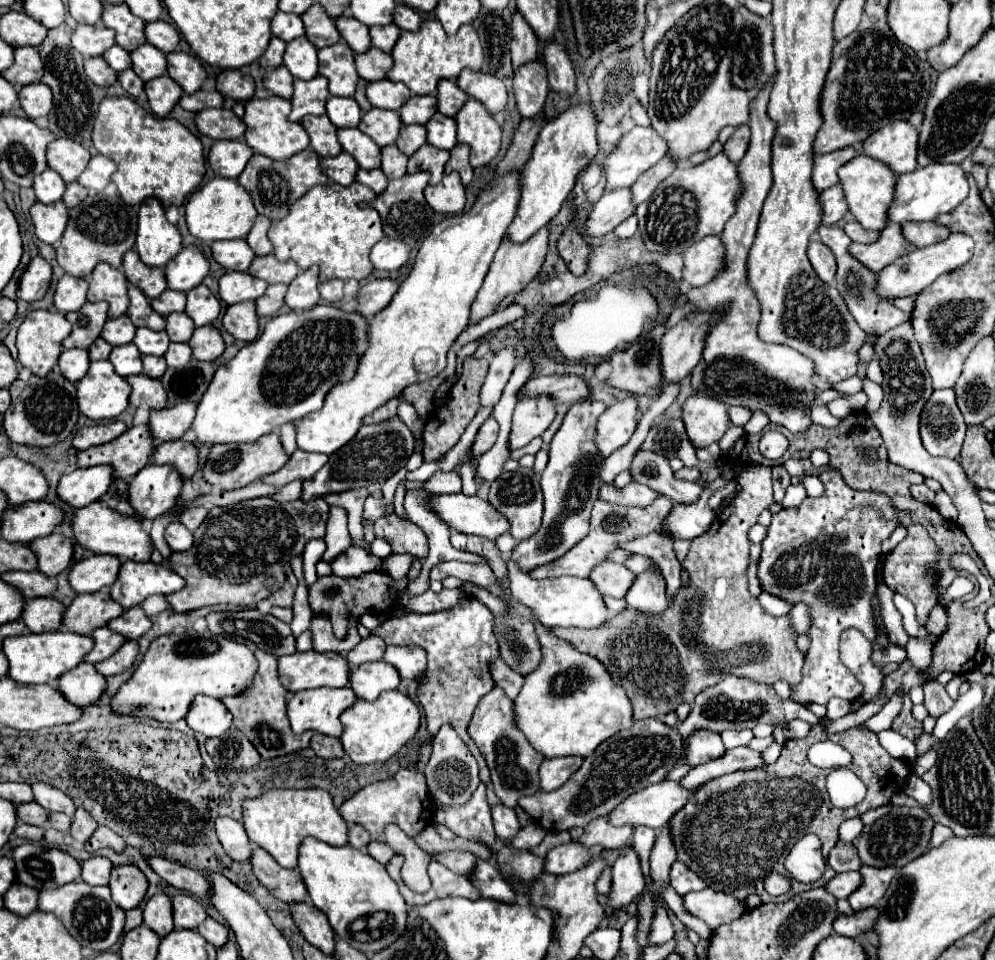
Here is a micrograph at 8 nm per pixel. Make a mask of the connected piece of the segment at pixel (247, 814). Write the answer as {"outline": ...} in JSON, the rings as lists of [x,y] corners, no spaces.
{"outline":[[[272,789],[256,799],[244,801],[242,813],[242,823],[250,841],[266,849],[278,865],[286,869],[296,869],[300,841],[304,841],[304,837],[314,837],[338,847],[348,843],[348,827],[334,807],[332,797],[322,789]]]}

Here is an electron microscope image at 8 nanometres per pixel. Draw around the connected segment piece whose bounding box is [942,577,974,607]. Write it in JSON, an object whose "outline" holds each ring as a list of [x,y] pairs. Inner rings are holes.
{"outline":[[[956,577],[956,579],[952,581],[952,585],[944,591],[944,595],[942,595],[942,605],[946,607],[946,605],[952,603],[954,599],[962,599],[964,595],[972,593],[972,589],[974,589],[974,585],[972,585],[966,577]]]}

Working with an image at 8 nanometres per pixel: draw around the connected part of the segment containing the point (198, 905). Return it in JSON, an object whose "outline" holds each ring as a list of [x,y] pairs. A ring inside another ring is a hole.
{"outline":[[[186,893],[172,897],[172,907],[174,907],[174,929],[198,929],[198,925],[208,917],[204,903]]]}

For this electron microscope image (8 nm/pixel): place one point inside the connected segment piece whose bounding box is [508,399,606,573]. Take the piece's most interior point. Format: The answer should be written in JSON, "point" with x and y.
{"point":[571,482]}

